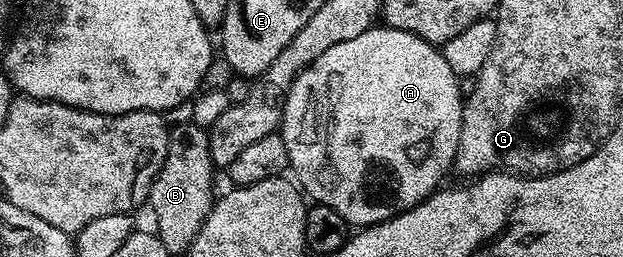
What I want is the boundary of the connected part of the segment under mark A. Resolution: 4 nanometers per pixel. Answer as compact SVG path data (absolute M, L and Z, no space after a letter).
M372 27L346 43L337 43L337 47L329 47L325 55L318 57L307 69L299 72L299 78L292 83L287 93L287 102L283 108L283 124L281 136L285 139L287 163L294 180L301 186L302 192L312 202L333 207L337 215L345 218L348 226L366 227L388 221L407 209L412 209L417 203L431 196L440 188L443 176L446 175L455 163L457 143L461 139L461 119L463 118L463 102L465 98L459 90L459 78L455 76L453 67L445 63L442 48L430 45L425 39L413 35L409 31L389 29L386 27Z

